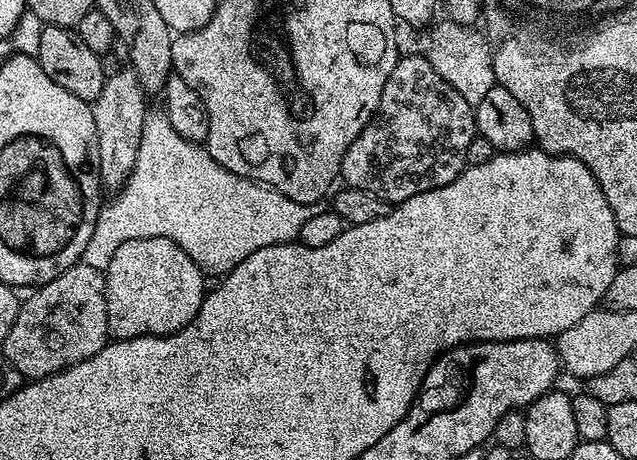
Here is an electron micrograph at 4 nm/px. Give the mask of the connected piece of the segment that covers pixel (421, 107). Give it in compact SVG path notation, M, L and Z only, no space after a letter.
M428 55L405 56L398 59L387 86L383 88L381 106L367 127L351 142L341 163L340 179L350 188L367 190L396 206L415 194L427 190L439 190L459 178L467 165L467 148L478 135L475 108L470 105L454 86L448 84L432 66Z

